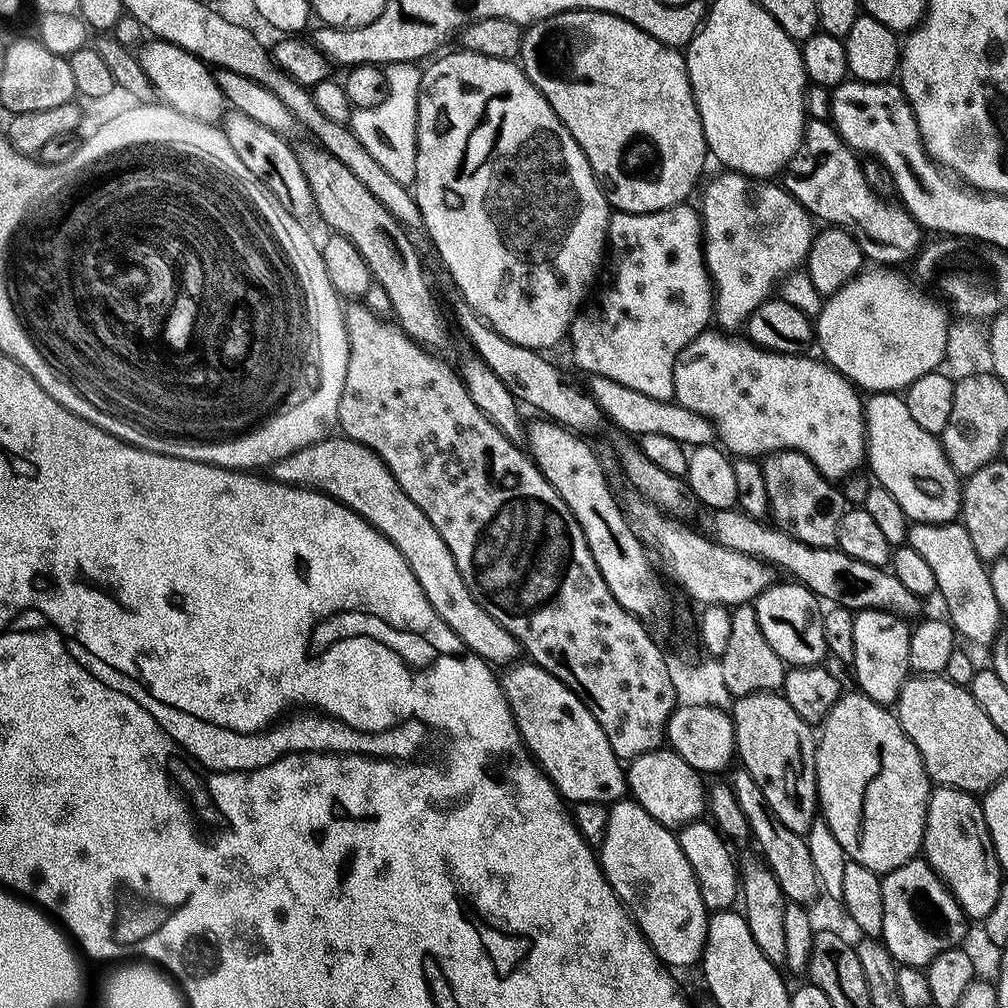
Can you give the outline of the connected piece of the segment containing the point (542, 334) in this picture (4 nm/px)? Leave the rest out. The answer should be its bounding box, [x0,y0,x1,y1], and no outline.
[414,50,610,350]

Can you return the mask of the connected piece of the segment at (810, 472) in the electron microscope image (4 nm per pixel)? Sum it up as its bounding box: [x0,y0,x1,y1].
[762,452,846,548]

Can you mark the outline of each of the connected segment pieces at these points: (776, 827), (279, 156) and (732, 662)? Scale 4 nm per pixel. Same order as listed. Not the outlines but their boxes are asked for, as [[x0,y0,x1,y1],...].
[[730,766,821,905],[222,110,314,218],[718,603,786,698]]

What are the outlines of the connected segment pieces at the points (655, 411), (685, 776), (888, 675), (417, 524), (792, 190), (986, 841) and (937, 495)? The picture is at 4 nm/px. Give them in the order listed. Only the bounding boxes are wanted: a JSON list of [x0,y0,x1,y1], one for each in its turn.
[[586,375,714,446],[626,746,706,830],[851,608,910,706],[270,434,522,666],[782,119,922,261],[922,786,1002,922],[864,392,962,524]]

